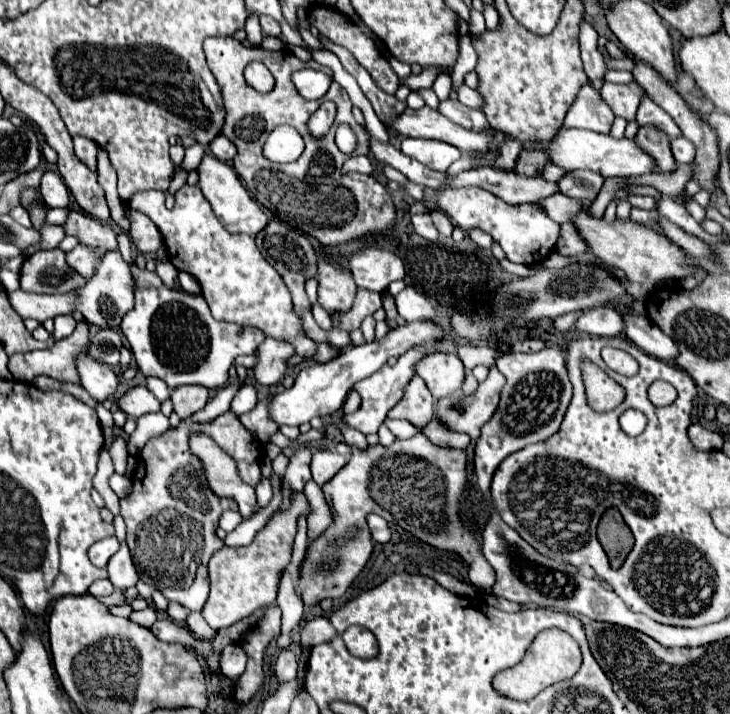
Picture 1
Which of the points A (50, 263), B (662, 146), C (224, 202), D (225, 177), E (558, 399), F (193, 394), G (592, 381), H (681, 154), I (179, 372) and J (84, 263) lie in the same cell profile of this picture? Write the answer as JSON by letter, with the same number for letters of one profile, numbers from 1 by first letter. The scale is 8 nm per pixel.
{"A":1,"B":2,"C":3,"D":3,"E":4,"F":5,"G":6,"H":7,"I":8,"J":9}

